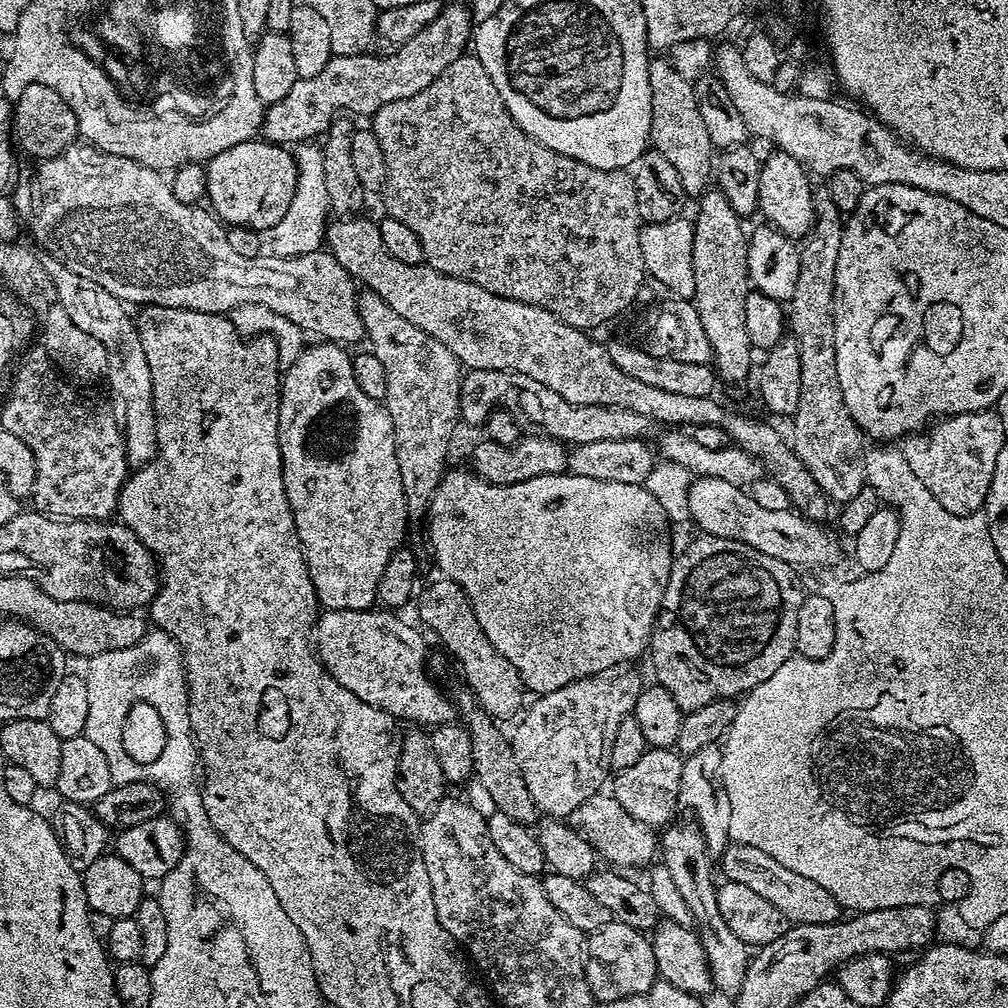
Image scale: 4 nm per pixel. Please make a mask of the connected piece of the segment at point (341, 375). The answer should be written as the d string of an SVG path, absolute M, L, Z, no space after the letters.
M316 342L316 345L305 347L304 351L297 356L295 362L287 365L286 371L282 376L280 385L280 409L278 410L278 432L280 434L280 453L282 454L282 470L284 471L284 485L286 486L286 498L290 502L290 510L294 518L294 526L296 527L296 537L300 540L300 547L304 549L304 561L308 567L310 578L314 582L314 590L316 591L316 599L325 609L331 610L368 610L377 603L376 591L378 590L378 582L382 582L382 570L386 570L386 562L390 562L392 555L401 548L405 543L404 531L410 527L408 518L408 503L404 497L402 490L402 474L398 470L398 454L394 454L394 422L390 422L390 414L384 409L381 401L370 398L358 387L358 382L354 378L354 370L352 369L352 356L349 355L341 345L335 342Z

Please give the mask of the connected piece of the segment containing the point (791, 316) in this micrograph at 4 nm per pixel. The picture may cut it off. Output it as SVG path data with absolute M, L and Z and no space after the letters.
M813 187L812 205L816 211L812 231L799 245L798 283L794 298L786 304L786 324L791 339L798 342L798 358L802 358L802 399L790 420L790 443L824 495L839 506L850 502L866 486L866 437L842 402L834 354L834 274L845 221L834 202L830 202L827 187Z

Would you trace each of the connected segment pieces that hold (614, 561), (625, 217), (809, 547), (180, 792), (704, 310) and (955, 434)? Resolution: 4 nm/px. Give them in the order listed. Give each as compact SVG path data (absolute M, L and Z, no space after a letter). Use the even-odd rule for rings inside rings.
M456 468L456 469L454 469L454 470L453 470L453 472L452 472L452 469L451 469L451 470L448 470L448 471L445 471L445 473L444 473L444 477L443 477L443 478L441 478L441 479L440 479L440 485L439 485L439 486L438 486L438 490L437 490L437 491L436 491L436 493L435 493L435 494L434 494L434 498L433 498L433 499L432 499L432 501L431 501L431 502L430 502L430 506L429 506L429 507L428 507L428 514L427 514L427 517L426 517L426 525L427 525L427 524L428 524L428 540L429 540L429 542L430 542L430 543L432 543L432 556L433 556L433 558L434 558L434 559L436 559L436 564L437 564L437 566L438 566L438 567L440 567L440 568L441 568L441 570L442 570L442 571L444 571L444 572L441 572L441 573L443 573L443 575L444 575L444 576L445 576L445 577L447 577L447 579L449 579L449 580L453 580L453 581L454 581L454 582L455 582L455 584L457 584L457 585L458 585L458 586L462 586L462 587L463 587L463 588L464 588L464 592L465 592L465 594L466 594L466 595L467 595L467 596L468 596L468 601L469 601L469 602L470 602L470 606L471 606L471 607L472 607L472 609L473 609L473 610L474 610L474 614L475 614L475 615L476 615L476 617L477 617L477 618L478 618L478 626L482 626L482 630L483 630L483 631L484 631L484 633L485 633L485 634L486 634L486 638L490 638L490 642L491 642L491 643L492 643L492 645L493 645L493 646L494 646L494 650L498 650L498 654L502 654L502 658L506 658L506 662L510 662L510 666L514 666L514 670L518 670L518 674L519 674L519 675L520 675L520 677L521 677L521 678L522 678L522 682L523 682L523 683L524 683L524 687L525 687L525 689L527 689L527 691L528 691L528 692L529 692L529 693L532 693L532 694L543 694L543 693L546 693L546 692L553 692L553 691L554 691L554 690L558 690L558 689L559 689L559 688L561 688L561 687L562 687L562 686L566 686L566 685L567 685L567 684L569 684L569 683L570 683L570 682L574 682L574 681L575 681L575 680L581 680L581 679L582 679L582 678L586 678L586 677L587 677L587 676L596 676L596 675L598 675L598 673L599 673L599 672L605 672L605 670L606 670L606 669L608 669L608 668L619 668L619 667L621 667L621 666L628 666L628 665L631 665L631 664L632 664L632 663L633 663L633 662L636 662L636 661L632 661L632 660L636 660L636 659L638 659L638 658L639 658L639 656L640 656L640 655L642 655L642 654L643 654L643 652L644 652L644 655L645 655L645 653L647 653L647 652L648 652L648 651L649 651L649 648L650 648L650 645L651 645L651 643L652 643L652 627L653 627L653 626L655 626L655 625L656 625L656 618L657 618L657 616L659 616L659 615L660 615L660 603L661 603L661 602L662 602L662 598L663 598L663 597L664 597L664 591L665 591L665 590L666 590L666 586L667 586L667 585L668 585L668 579L669 579L669 578L670 578L670 570L671 570L671 569L672 569L672 561L673 561L673 559L674 559L674 548L673 548L673 552L672 552L672 544L671 544L671 542L670 542L670 541L668 541L668 527L670 527L670 521L669 521L669 519L668 519L668 513L667 513L667 512L665 512L665 510L664 510L664 508L663 508L663 506L662 506L662 505L661 505L661 504L660 504L660 503L659 503L659 502L658 502L658 498L654 498L654 494L650 494L650 493L649 493L649 492L648 492L648 490L647 490L647 488L645 488L645 487L644 487L644 485L643 485L643 484L627 484L627 483L626 483L626 482L598 482L598 478L586 478L586 477L585 477L585 476L573 476L573 475L571 475L571 474L553 474L553 475L550 475L550 476L539 476L539 477L538 477L538 478L530 478L530 479L529 479L529 480L523 480L523 481L522 481L522 482L514 482L514 483L513 483L513 484L491 484L491 482L490 482L490 481L488 481L488 480L487 480L487 478L481 478L481 477L480 477L480 476L479 476L479 475L477 475L477 473L476 473L476 472L475 472L475 471L472 471L472 470L467 470L467 471L468 471L468 472L463 472L463 470L462 470L462 469L460 469L460 468Z
M465 54L450 62L450 66L446 66L446 70L442 70L442 74L438 74L438 78L430 82L430 86L426 86L426 90L418 90L418 94L411 98L402 98L398 102L382 106L382 110L371 117L370 127L382 145L382 155L386 158L386 182L382 189L383 211L398 218L398 222L418 234L418 242L422 242L424 251L424 263L429 268L442 274L450 274L450 278L474 282L474 286L482 286L482 290L490 290L490 294L550 310L550 314L554 314L562 322L585 330L593 330L599 324L622 315L635 302L640 287L646 281L646 273L640 245L642 221L638 214L638 194L634 194L632 172L623 168L586 166L586 162L578 162L566 154L558 154L523 132L518 122L514 122L510 110L506 110L506 102L502 102L498 86L490 82L486 66L482 66L475 54Z
M697 476L693 479L688 491L688 514L703 535L754 546L754 550L762 550L762 554L770 554L778 562L824 568L840 556L835 538L824 529L823 523L807 519L795 510L765 510L741 485L722 482L722 478Z
M145 638L132 648L106 650L83 661L82 675L87 691L84 736L90 738L90 742L94 742L98 750L102 750L102 755L106 757L106 763L110 766L113 785L133 784L142 780L163 786L165 789L173 787L172 792L176 797L173 800L171 797L171 807L173 804L180 814L185 812L200 814L204 811L204 793L201 785L197 783L198 745L190 726L188 676L184 673L184 651L180 649L180 644L175 639L165 640L167 641L163 644L160 640ZM140 664L148 664L148 672L140 672ZM163 692L164 704L162 703L160 708L160 717L166 721L168 730L167 749L157 760L141 762L130 758L130 754L126 754L126 746L122 746L122 728L126 722L126 714L130 714L130 706L134 706L138 700L160 696Z
M709 190L699 197L698 203L700 205L696 208L696 216L694 215L694 223L692 229L694 230L694 303L698 310L698 318L702 318L702 330L706 330L706 338L710 342L712 347L712 359L711 363L714 365L714 371L721 381L724 380L728 384L740 384L748 376L748 371L753 371L754 360L752 364L752 355L754 355L754 349L750 338L746 334L746 294L750 291L750 285L748 283L748 236L746 235L746 228L742 225L741 217L736 216L735 211L730 202L726 200L726 196L719 190Z
M995 411L945 416L937 419L927 432L928 436L912 434L903 441L904 461L908 463L911 479L922 482L928 495L946 506L950 514L969 516L981 511L994 478L994 462L998 462L998 454L1006 446L1006 433Z

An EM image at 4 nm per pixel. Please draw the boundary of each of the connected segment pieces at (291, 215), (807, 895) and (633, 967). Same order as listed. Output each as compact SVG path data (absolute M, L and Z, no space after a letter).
M304 142L295 149L296 172L298 182L294 202L290 202L290 210L271 228L270 252L274 256L301 256L321 251L326 240L326 225L330 220L330 209L326 198L326 173L322 166L323 147L316 142Z
M729 843L722 857L724 863L724 880L738 882L738 886L746 886L754 890L761 898L766 898L784 915L789 925L798 924L830 924L839 921L842 916L840 903L826 890L826 886L818 886L811 878L803 874L794 874L794 870L786 870L782 862L774 862L770 854L763 853L756 846L749 844Z
M619 922L610 923L587 937L584 969L593 997L599 1002L642 994L658 979L651 939L641 929Z

